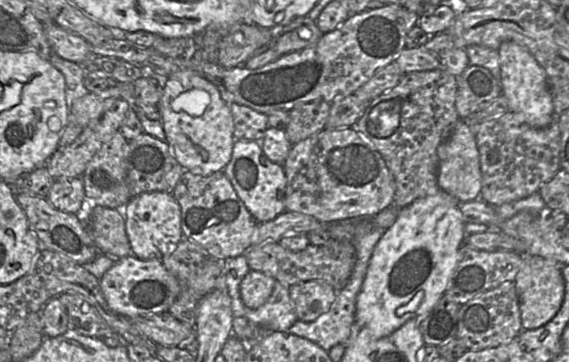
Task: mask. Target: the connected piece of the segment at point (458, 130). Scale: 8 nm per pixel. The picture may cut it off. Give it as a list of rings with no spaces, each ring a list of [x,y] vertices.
[[[459,119],[450,136],[437,148],[438,176],[440,190],[450,194],[459,202],[478,200],[482,186],[482,175],[476,139],[470,127]]]

